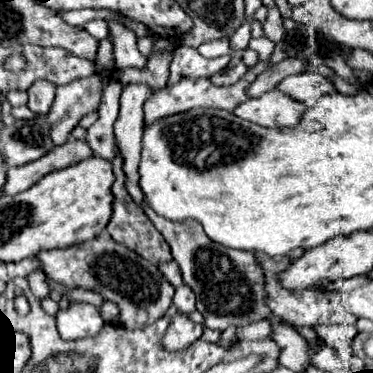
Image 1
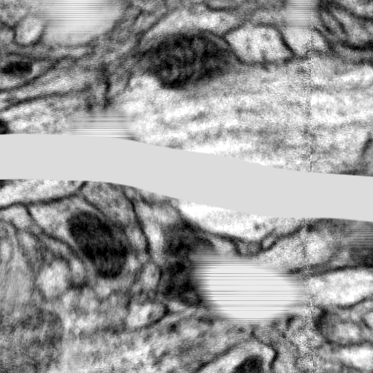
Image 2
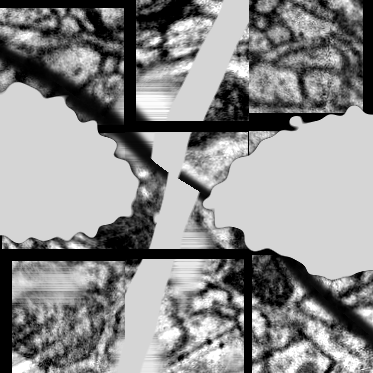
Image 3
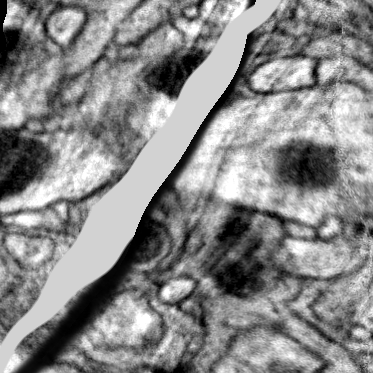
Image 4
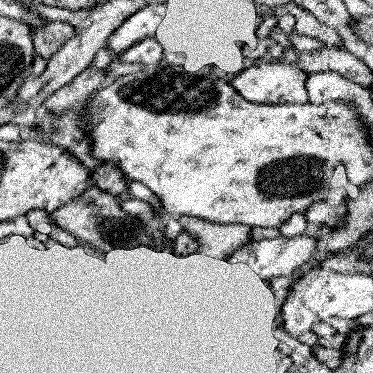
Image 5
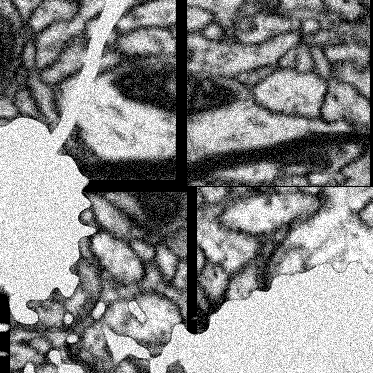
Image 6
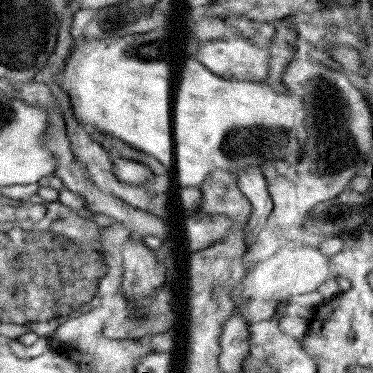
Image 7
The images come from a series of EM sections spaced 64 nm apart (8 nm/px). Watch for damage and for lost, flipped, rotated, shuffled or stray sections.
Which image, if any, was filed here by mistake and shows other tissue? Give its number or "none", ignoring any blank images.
none

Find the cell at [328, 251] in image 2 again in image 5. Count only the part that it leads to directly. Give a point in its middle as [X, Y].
[278, 258]

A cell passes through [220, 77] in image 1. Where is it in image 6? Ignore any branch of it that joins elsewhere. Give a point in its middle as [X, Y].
[298, 57]

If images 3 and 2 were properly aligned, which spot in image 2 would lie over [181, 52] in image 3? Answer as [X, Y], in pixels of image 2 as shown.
[184, 3]

